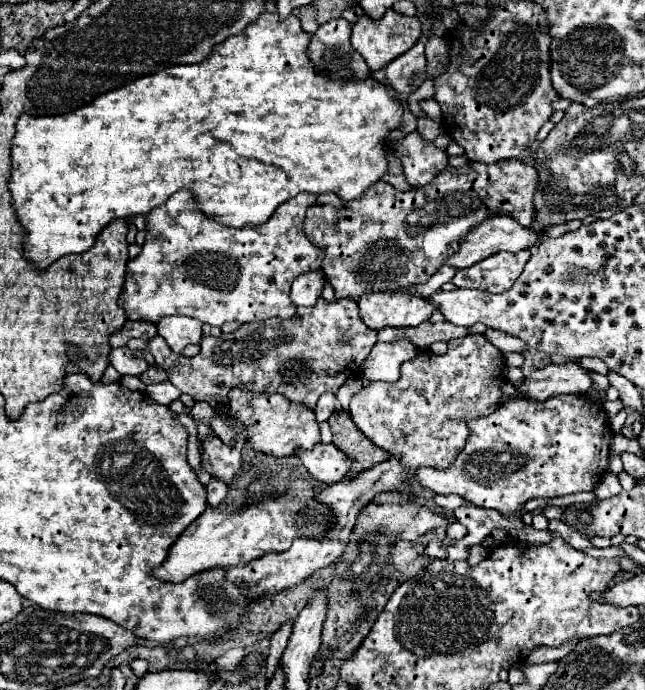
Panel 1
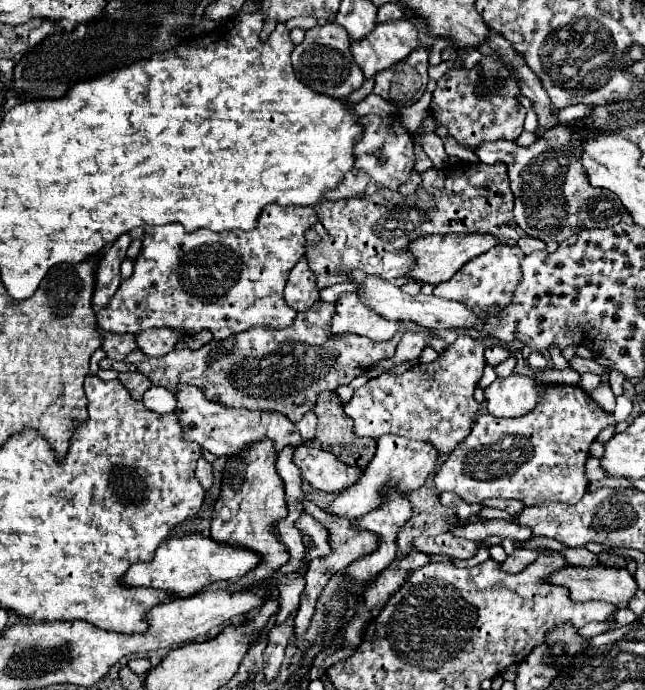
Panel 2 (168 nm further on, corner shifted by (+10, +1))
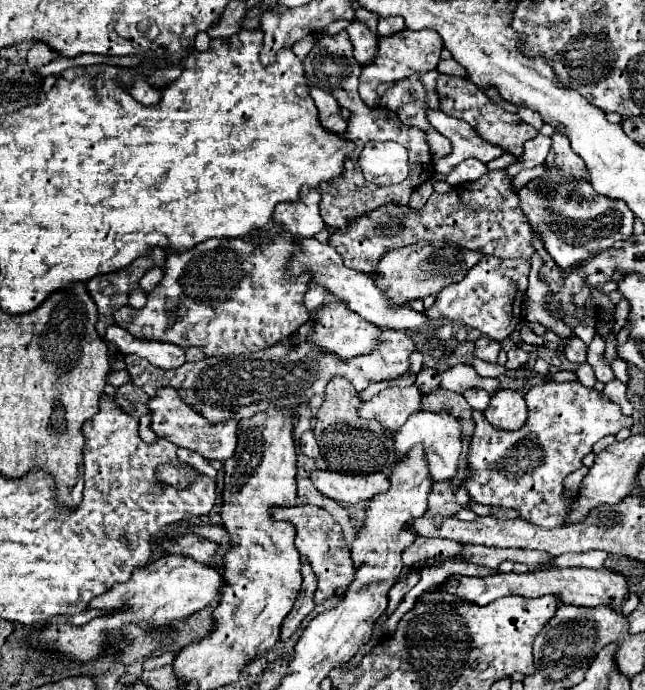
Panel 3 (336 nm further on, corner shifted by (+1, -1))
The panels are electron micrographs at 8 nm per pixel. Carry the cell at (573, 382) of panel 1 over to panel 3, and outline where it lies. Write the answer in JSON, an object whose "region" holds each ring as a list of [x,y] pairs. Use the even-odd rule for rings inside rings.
{"region":[[[500,389],[492,395],[488,409],[484,411],[486,419],[498,429],[520,429],[528,419],[528,407],[524,395],[516,389]]]}

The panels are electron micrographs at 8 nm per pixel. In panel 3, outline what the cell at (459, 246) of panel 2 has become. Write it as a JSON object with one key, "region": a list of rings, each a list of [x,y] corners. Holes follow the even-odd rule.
{"region":[[[420,241],[420,243],[406,245],[406,247],[386,253],[376,269],[376,279],[378,279],[378,285],[382,285],[382,289],[386,287],[386,291],[390,293],[390,299],[398,301],[398,305],[402,305],[412,299],[418,299],[418,297],[436,295],[446,285],[462,281],[466,277],[466,273],[480,259],[482,259],[482,253],[466,249],[466,247],[458,247],[458,245],[450,245],[450,243]]]}

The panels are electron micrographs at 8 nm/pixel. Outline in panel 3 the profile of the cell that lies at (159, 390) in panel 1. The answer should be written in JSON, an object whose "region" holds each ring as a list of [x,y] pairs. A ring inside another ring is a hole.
{"region":[[[152,415],[140,417],[140,437],[144,441],[156,441],[156,433],[150,429],[150,421],[152,421]]]}

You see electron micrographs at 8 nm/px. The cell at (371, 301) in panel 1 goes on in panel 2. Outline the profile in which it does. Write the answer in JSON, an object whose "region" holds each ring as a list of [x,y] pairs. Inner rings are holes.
{"region":[[[343,293],[335,303],[335,315],[331,319],[333,335],[363,335],[375,341],[387,341],[395,335],[399,321],[387,321],[369,311],[355,293]]]}

